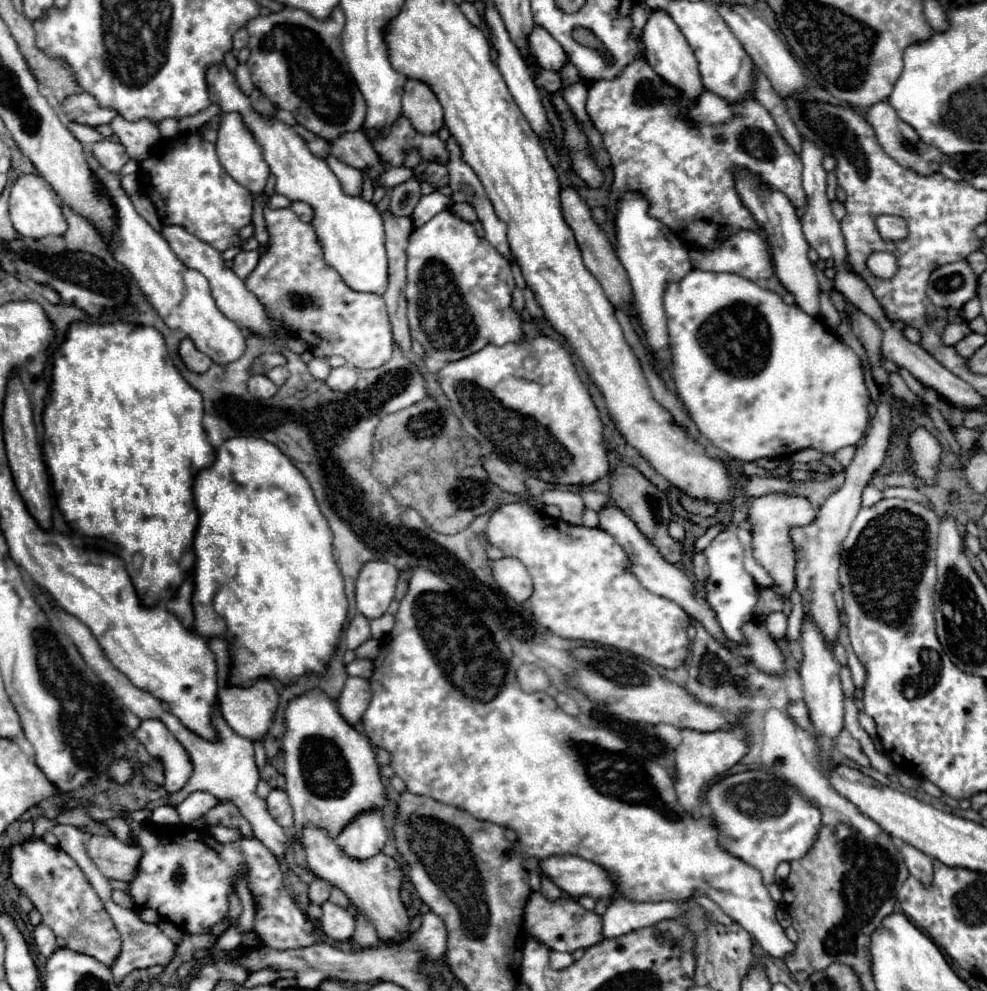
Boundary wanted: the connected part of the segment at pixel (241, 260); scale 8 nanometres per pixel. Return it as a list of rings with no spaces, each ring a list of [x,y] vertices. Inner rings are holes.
[[[252,250],[252,252],[240,252],[240,254],[234,258],[234,266],[232,266],[232,270],[236,272],[238,278],[246,280],[246,278],[250,276],[250,272],[256,268],[259,258],[260,254],[258,254],[256,250]]]

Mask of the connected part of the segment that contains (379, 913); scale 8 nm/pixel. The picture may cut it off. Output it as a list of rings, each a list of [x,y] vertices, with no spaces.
[[[306,826],[306,828],[302,828],[300,838],[302,838],[302,846],[306,850],[308,868],[316,876],[328,880],[332,886],[346,892],[350,902],[356,908],[364,908],[364,912],[368,912],[368,918],[376,926],[380,940],[394,940],[394,938],[402,938],[408,934],[410,920],[406,916],[404,904],[400,902],[402,870],[390,856],[376,854],[376,856],[366,858],[366,860],[352,858],[352,856],[342,852],[342,848],[336,844],[336,840],[324,828]]]

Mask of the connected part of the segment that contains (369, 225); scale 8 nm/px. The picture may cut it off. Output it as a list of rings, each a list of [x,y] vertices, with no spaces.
[[[216,62],[206,68],[206,84],[210,100],[218,104],[224,114],[238,112],[242,116],[244,126],[264,150],[264,160],[270,166],[270,172],[276,176],[276,192],[290,200],[304,200],[314,208],[312,226],[324,248],[326,262],[338,270],[352,290],[384,294],[388,288],[388,258],[384,248],[384,226],[376,206],[360,196],[344,194],[328,164],[308,150],[306,142],[292,126],[280,122],[276,116],[256,112],[224,62]]]

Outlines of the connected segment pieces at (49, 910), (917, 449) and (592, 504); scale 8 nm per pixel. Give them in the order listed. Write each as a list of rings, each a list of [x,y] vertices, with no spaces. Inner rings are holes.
[[[26,838],[24,842],[14,844],[8,858],[10,880],[42,914],[42,924],[52,928],[58,948],[70,948],[96,958],[104,966],[112,966],[122,952],[122,936],[82,868],[62,848],[50,846],[42,838]]]
[[[918,427],[910,434],[908,448],[910,448],[912,472],[924,478],[926,484],[934,484],[934,476],[938,472],[938,462],[942,452],[938,440],[924,427]]]
[[[588,490],[588,492],[582,492],[582,496],[584,496],[584,504],[586,504],[590,510],[594,510],[594,512],[600,512],[604,506],[608,506],[608,504],[606,504],[606,502],[608,502],[608,496],[604,496],[604,494],[598,494],[598,492]]]

